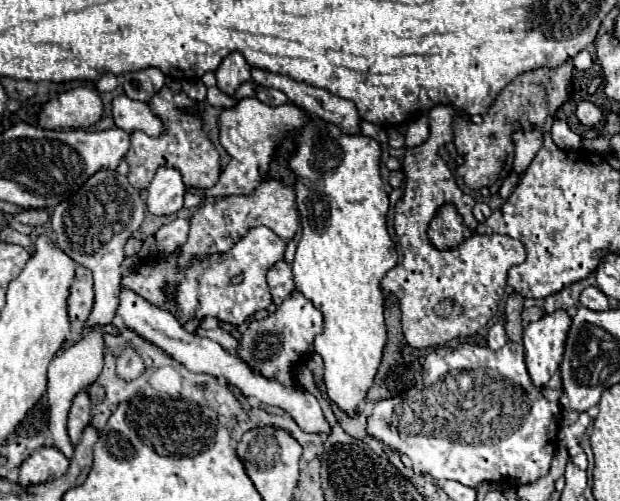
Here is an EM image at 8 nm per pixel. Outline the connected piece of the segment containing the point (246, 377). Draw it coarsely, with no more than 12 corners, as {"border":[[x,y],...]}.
{"border":[[122,288],[116,314],[192,372],[226,378],[328,434],[318,400],[262,376],[218,342]]}

